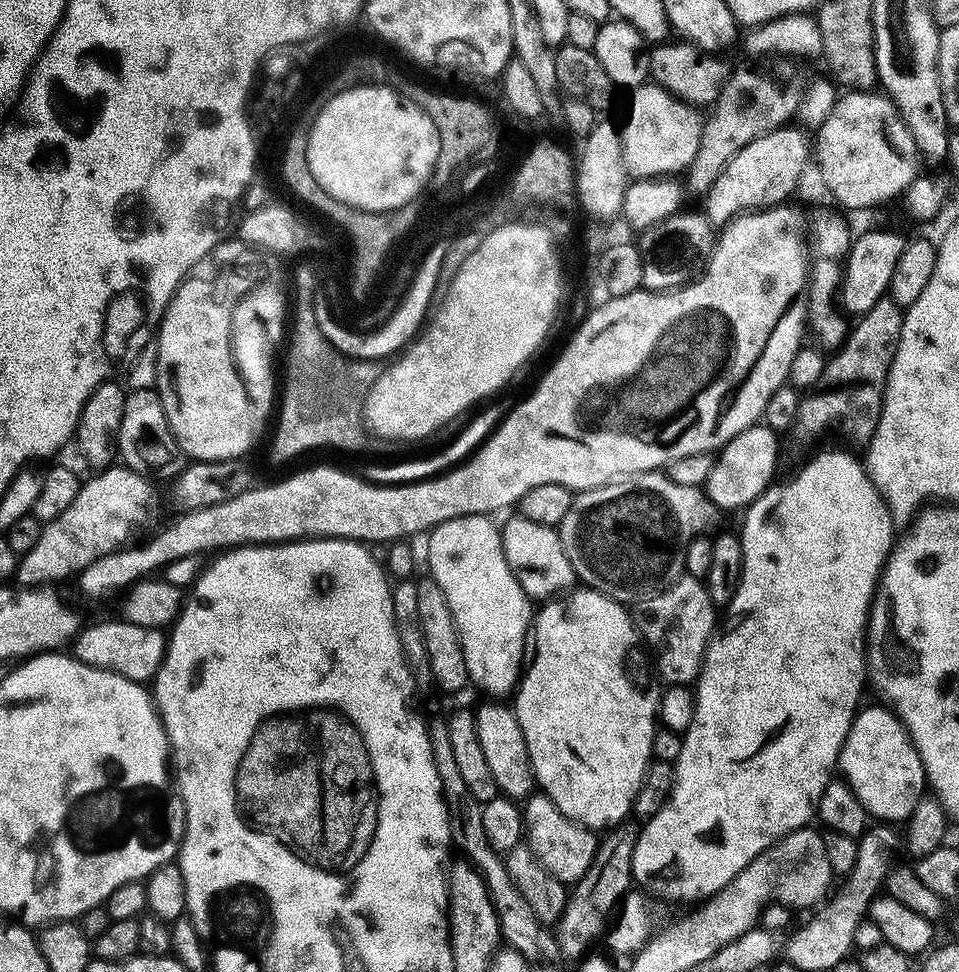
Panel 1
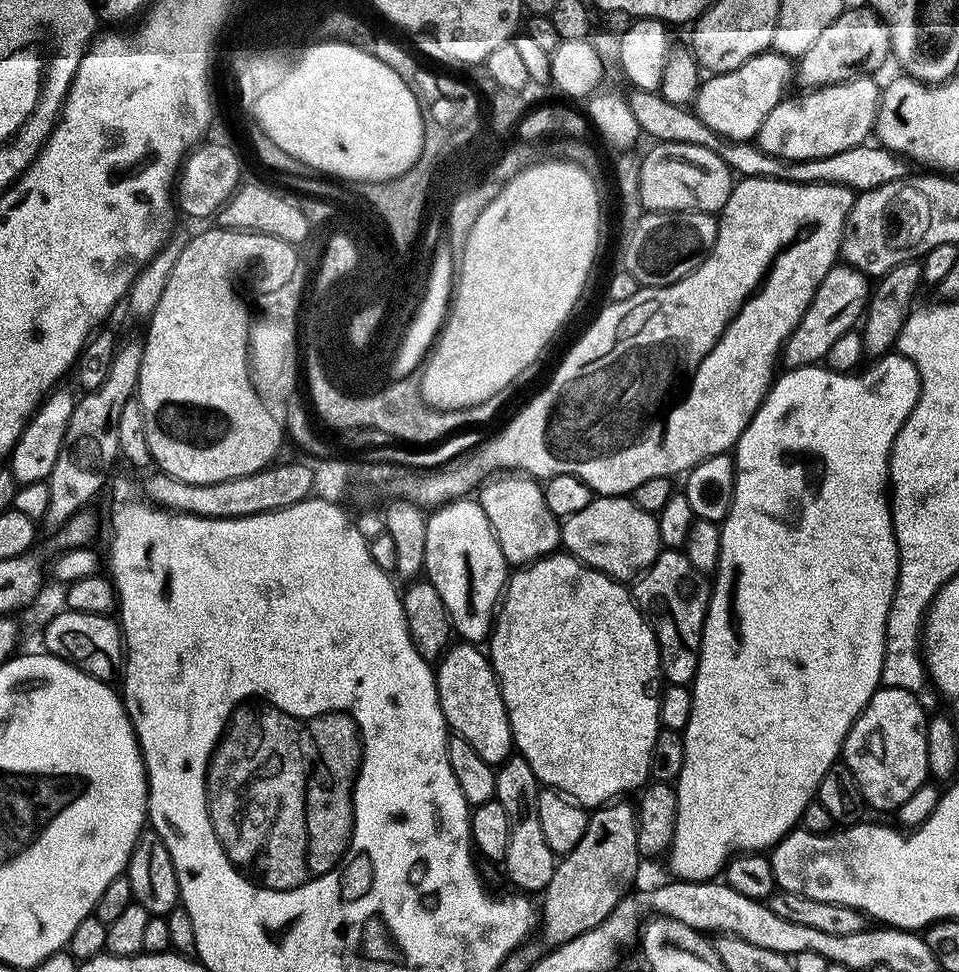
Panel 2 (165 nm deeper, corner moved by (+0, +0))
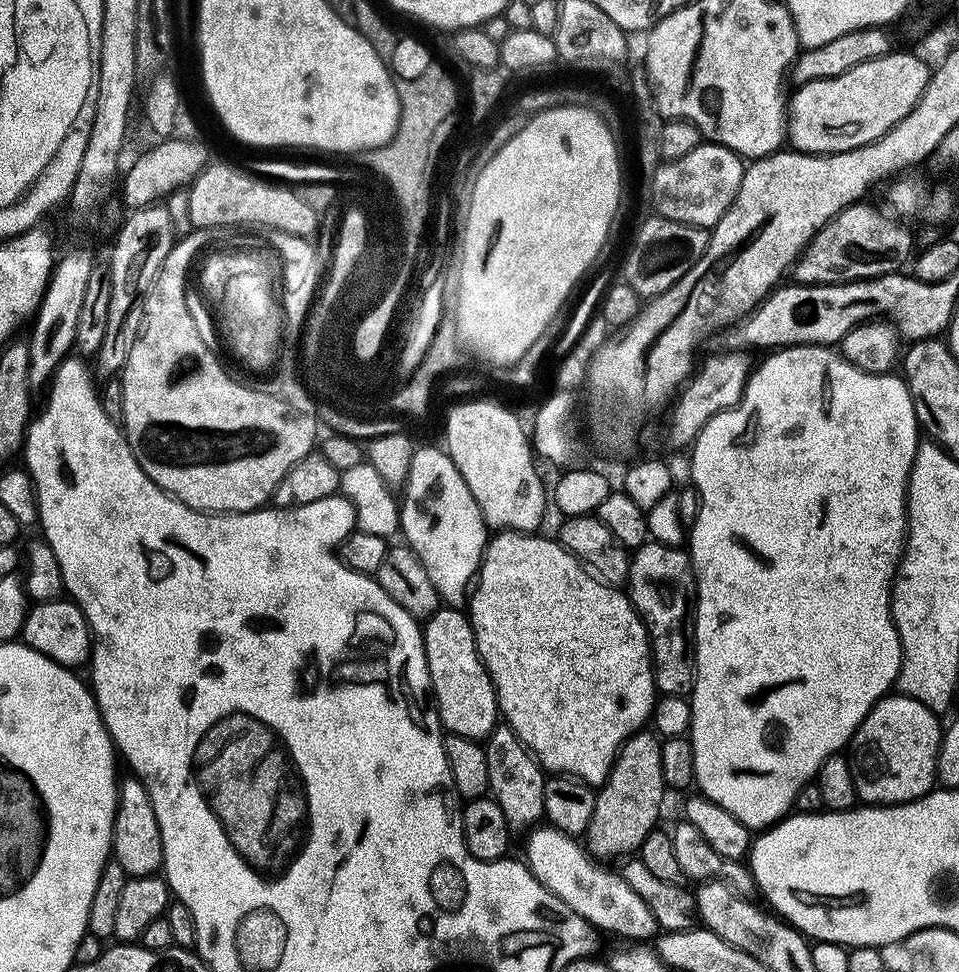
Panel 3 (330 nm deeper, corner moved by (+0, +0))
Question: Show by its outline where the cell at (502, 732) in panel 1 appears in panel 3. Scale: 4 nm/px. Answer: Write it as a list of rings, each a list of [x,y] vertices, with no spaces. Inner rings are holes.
[[[441,607],[422,628],[424,653],[432,679],[431,695],[445,733],[486,742],[501,723],[496,687],[478,654],[478,642],[467,611]]]

